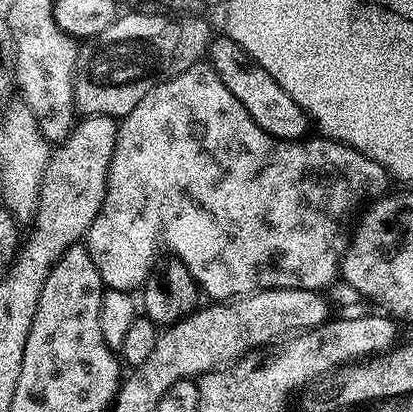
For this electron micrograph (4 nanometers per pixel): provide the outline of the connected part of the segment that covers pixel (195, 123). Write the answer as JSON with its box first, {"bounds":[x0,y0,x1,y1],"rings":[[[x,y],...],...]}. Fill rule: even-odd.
{"bounds":[84,64,392,300],"rings":[[[209,64],[188,68],[180,72],[180,76],[152,88],[152,92],[148,92],[148,96],[144,96],[144,100],[140,100],[140,104],[136,104],[136,108],[132,108],[132,112],[128,112],[118,125],[118,140],[108,174],[104,204],[96,220],[92,220],[84,239],[86,250],[92,256],[92,264],[96,264],[96,272],[100,272],[103,287],[107,290],[137,291],[155,269],[154,261],[158,258],[158,249],[166,238],[167,248],[178,253],[175,254],[177,261],[185,264],[190,275],[198,281],[199,291],[205,297],[206,294],[210,297],[207,299],[233,300],[255,294],[257,290],[284,288],[325,291],[325,286],[332,285],[334,278],[336,282],[339,277],[342,258],[350,247],[352,231],[360,211],[374,199],[383,197],[388,190],[386,185],[391,185],[392,179],[380,164],[376,164],[376,160],[350,149],[342,142],[335,142],[333,138],[317,137],[301,142],[285,142],[268,136],[268,132],[264,132],[264,128],[260,128],[256,120],[252,120],[248,108],[244,108],[244,104],[236,100],[232,92],[228,92],[224,80],[220,80],[218,73]]]}

